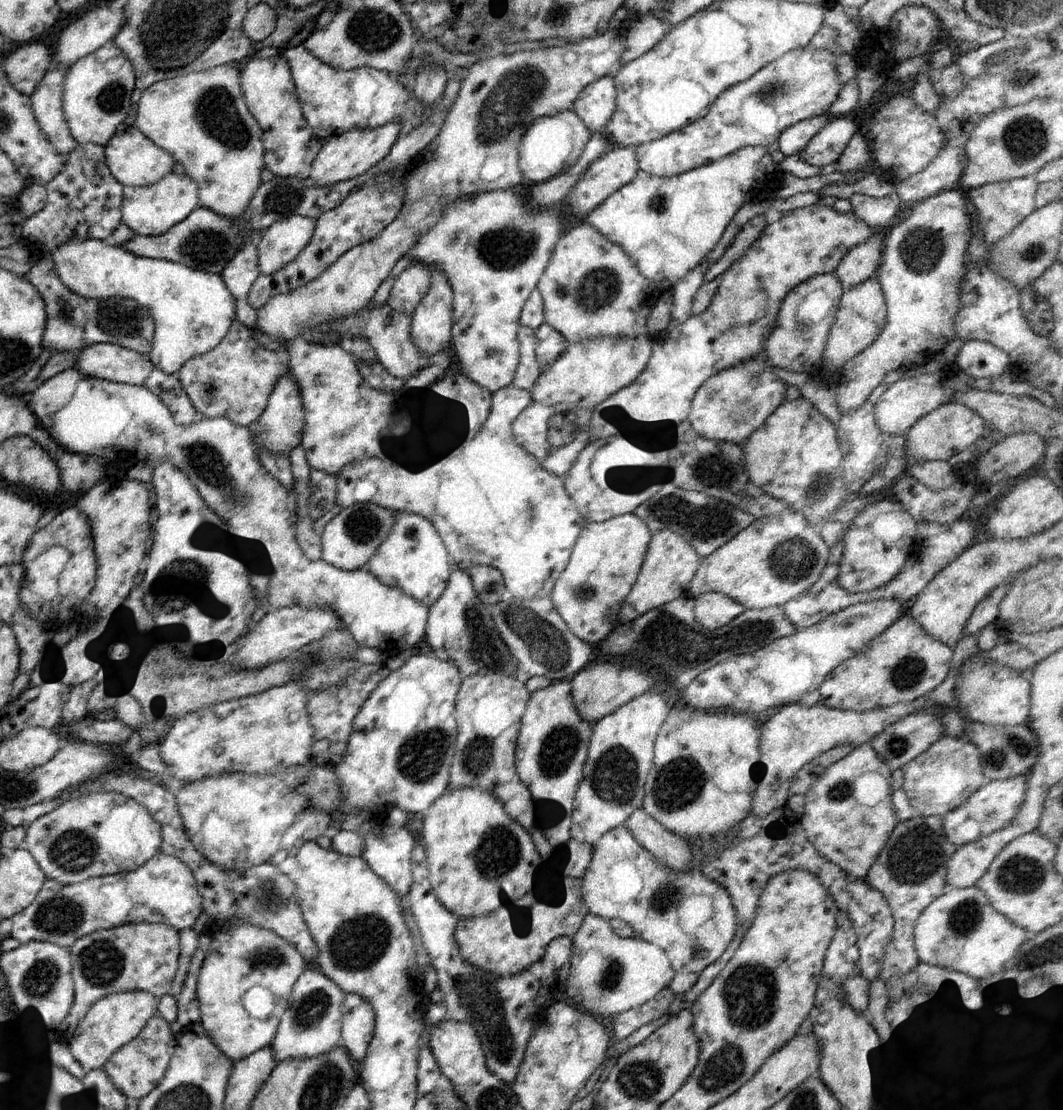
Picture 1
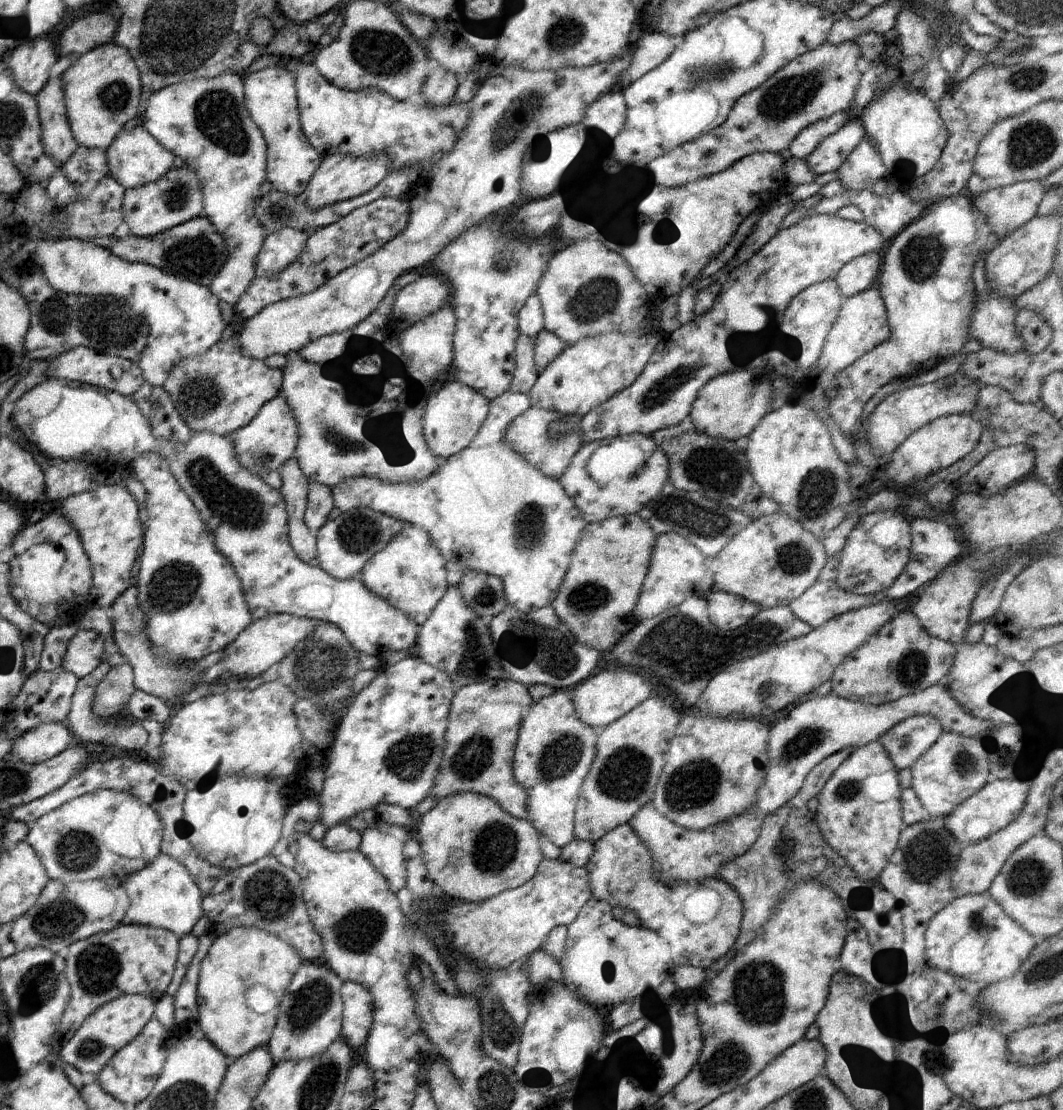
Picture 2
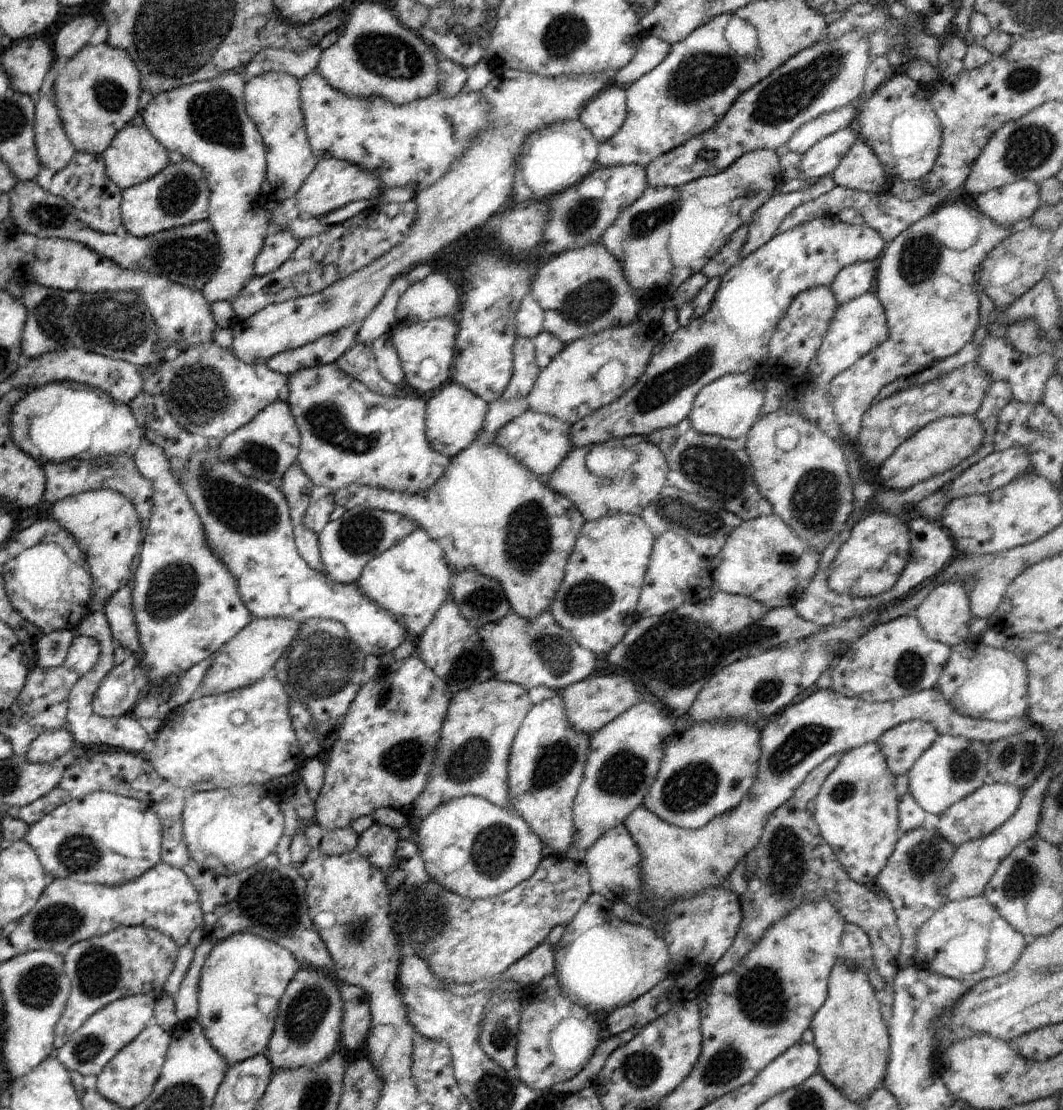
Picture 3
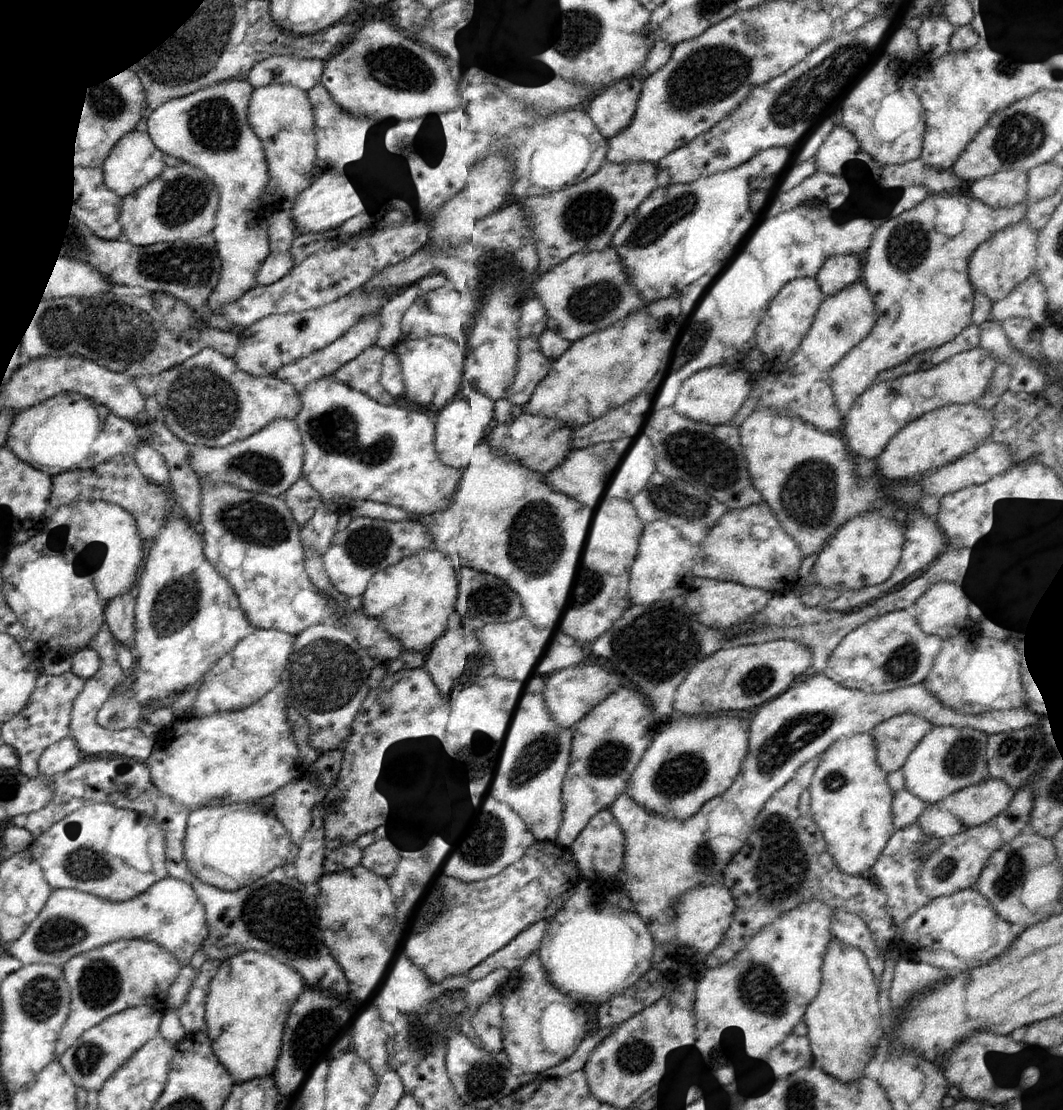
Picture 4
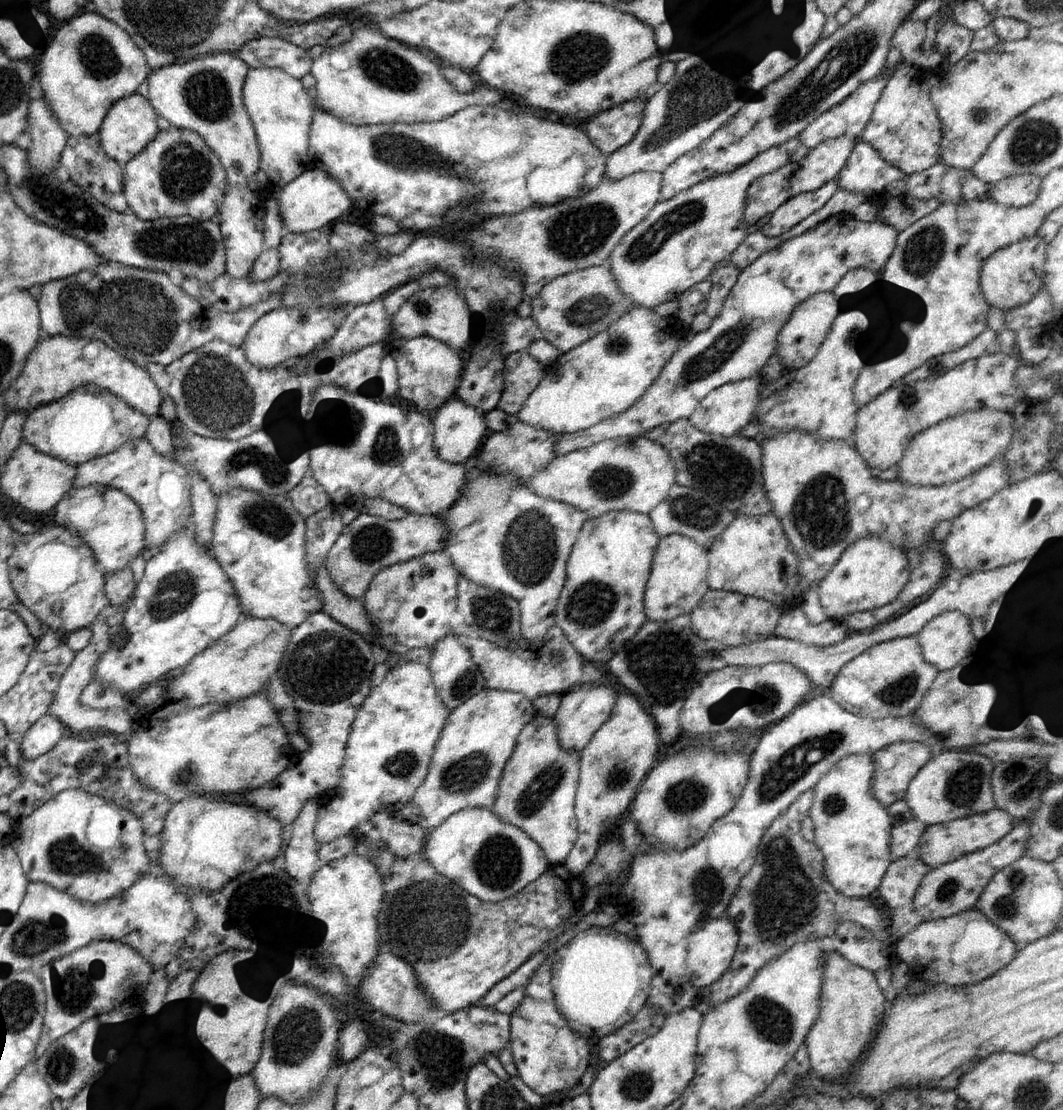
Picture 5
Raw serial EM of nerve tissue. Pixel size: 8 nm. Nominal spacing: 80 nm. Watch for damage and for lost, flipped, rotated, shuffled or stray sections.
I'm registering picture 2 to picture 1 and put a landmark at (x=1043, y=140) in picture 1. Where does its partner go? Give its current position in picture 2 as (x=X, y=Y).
(x=1052, y=139)

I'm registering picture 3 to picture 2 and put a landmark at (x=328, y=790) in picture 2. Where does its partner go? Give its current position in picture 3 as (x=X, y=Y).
(x=328, y=790)

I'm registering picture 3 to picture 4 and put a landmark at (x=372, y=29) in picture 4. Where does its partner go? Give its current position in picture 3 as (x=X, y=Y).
(x=369, y=19)

